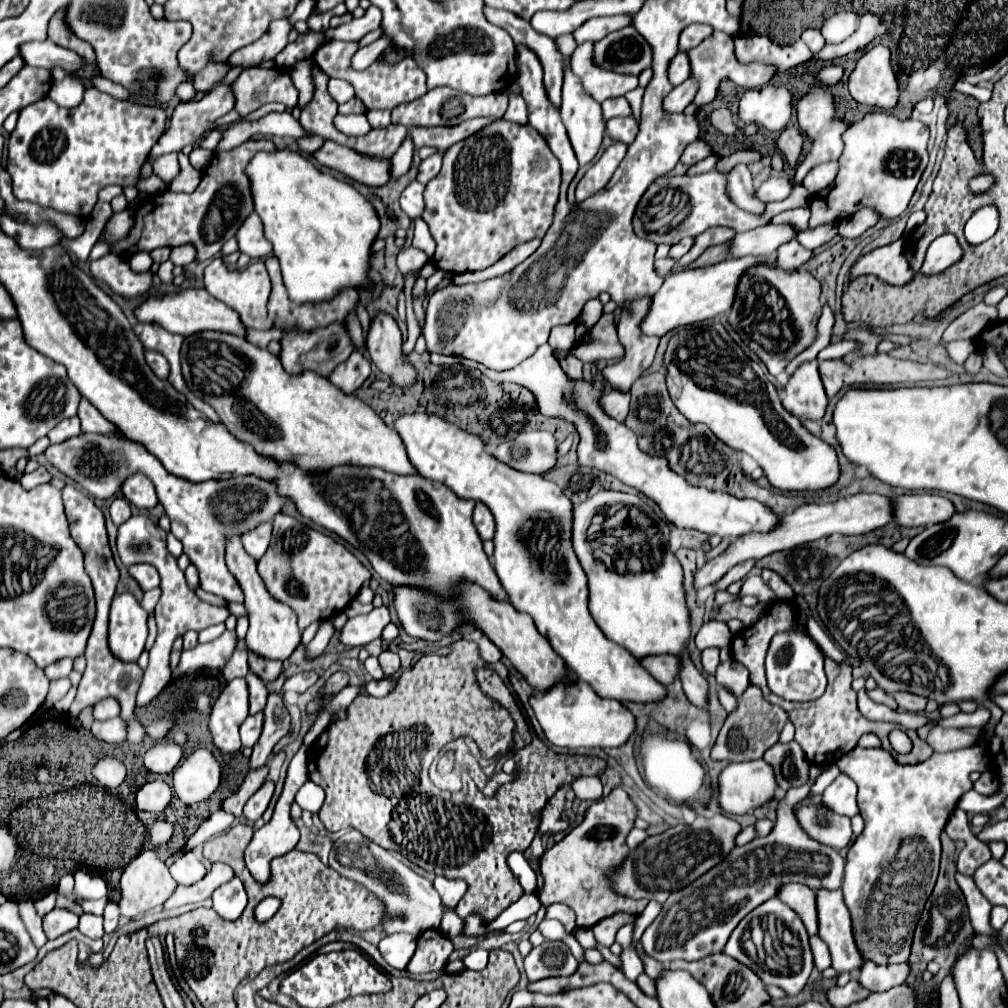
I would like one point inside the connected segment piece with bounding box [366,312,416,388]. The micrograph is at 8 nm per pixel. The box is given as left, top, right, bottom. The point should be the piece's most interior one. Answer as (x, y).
(384, 339)

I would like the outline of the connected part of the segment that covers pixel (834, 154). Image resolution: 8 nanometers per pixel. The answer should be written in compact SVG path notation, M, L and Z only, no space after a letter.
M820 86L820 88L814 88L808 96L800 98L798 106L796 106L796 114L798 114L798 123L802 134L812 139L812 148L810 152L804 156L804 159L796 167L794 178L798 183L802 183L808 172L822 164L822 162L830 162L830 160L838 160L842 150L844 150L844 142L842 142L842 134L846 132L848 124L846 122L840 122L840 120L832 120L835 115L835 106L832 102L832 96L830 92Z

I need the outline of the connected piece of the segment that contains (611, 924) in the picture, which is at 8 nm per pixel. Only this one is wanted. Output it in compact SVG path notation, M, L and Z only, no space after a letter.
M614 914L606 920L600 920L600 924L594 924L592 926L592 932L594 932L594 938L604 944L606 948L610 948L614 944L614 936L618 932L618 928L622 928L624 924L628 922L634 922L636 918L632 914Z

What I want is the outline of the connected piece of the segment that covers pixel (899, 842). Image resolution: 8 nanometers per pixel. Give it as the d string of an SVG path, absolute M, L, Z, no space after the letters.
M980 744L946 754L932 754L928 760L908 766L898 764L884 748L854 748L844 754L836 766L858 786L858 808L866 822L864 832L850 846L846 856L842 892L852 916L852 934L864 960L876 964L900 964L910 958L910 944L916 922L936 884L940 866L940 832L944 830L956 802L972 788L970 772L990 770L988 750Z

